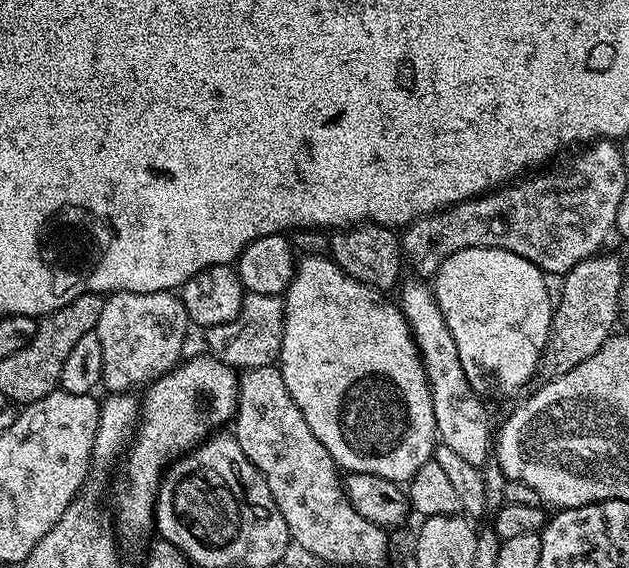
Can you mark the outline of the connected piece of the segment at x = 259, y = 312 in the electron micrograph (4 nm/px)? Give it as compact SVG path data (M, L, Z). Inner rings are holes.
M247 293L234 318L218 326L207 329L207 351L219 358L223 364L229 364L237 370L261 368L267 364L275 365L280 359L282 330L284 329L284 302L280 296L270 294Z

